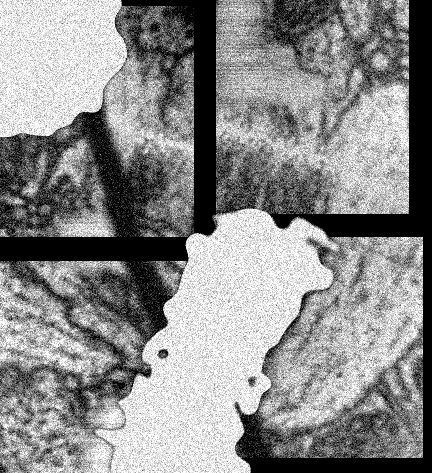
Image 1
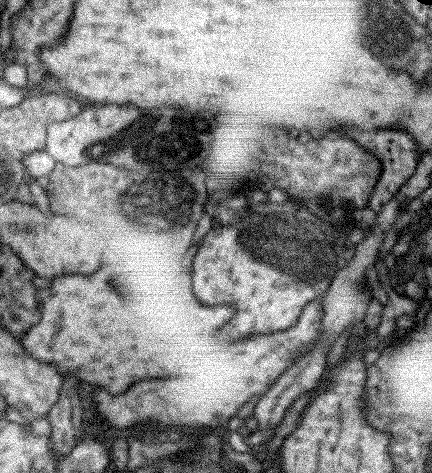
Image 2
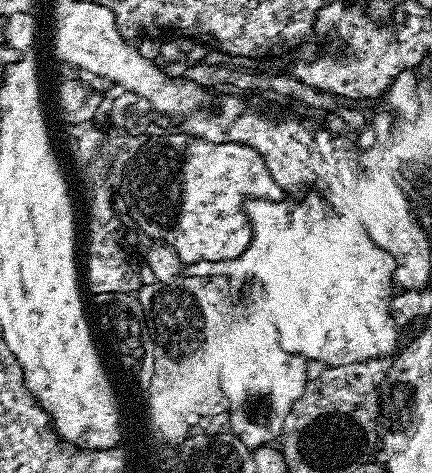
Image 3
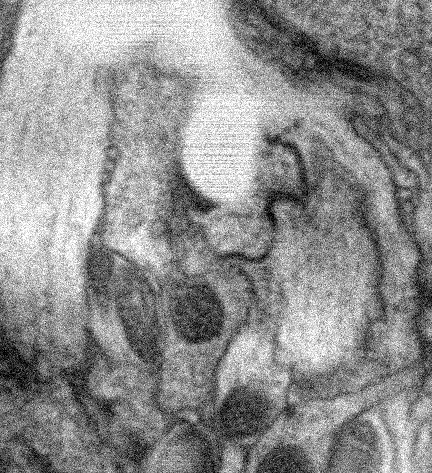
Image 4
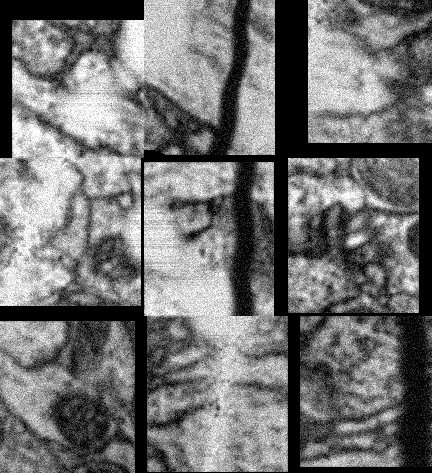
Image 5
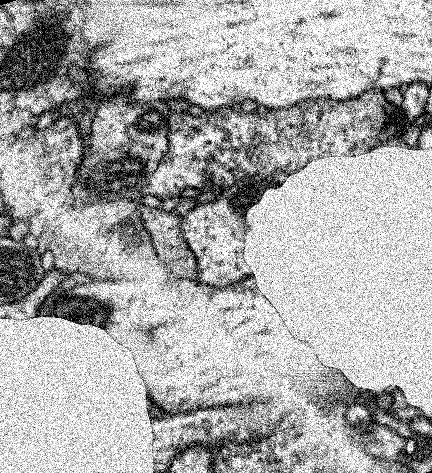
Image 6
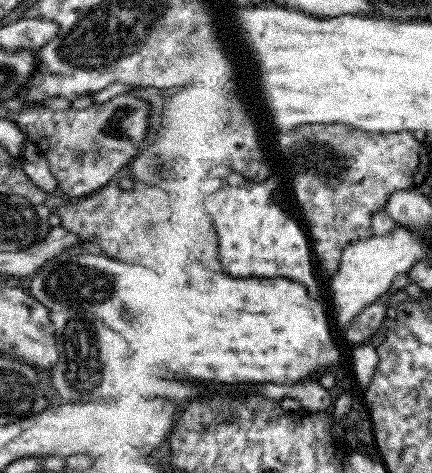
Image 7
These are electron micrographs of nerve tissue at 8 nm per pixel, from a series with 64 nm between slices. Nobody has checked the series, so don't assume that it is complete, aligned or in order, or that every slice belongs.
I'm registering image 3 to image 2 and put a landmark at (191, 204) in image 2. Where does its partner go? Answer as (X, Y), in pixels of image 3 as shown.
(168, 287)

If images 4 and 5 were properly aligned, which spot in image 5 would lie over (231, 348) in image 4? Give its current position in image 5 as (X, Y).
(19, 413)

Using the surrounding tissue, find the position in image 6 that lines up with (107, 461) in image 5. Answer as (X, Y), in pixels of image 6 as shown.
(22, 299)

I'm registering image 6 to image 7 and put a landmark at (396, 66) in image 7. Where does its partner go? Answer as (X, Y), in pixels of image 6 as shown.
(358, 27)

